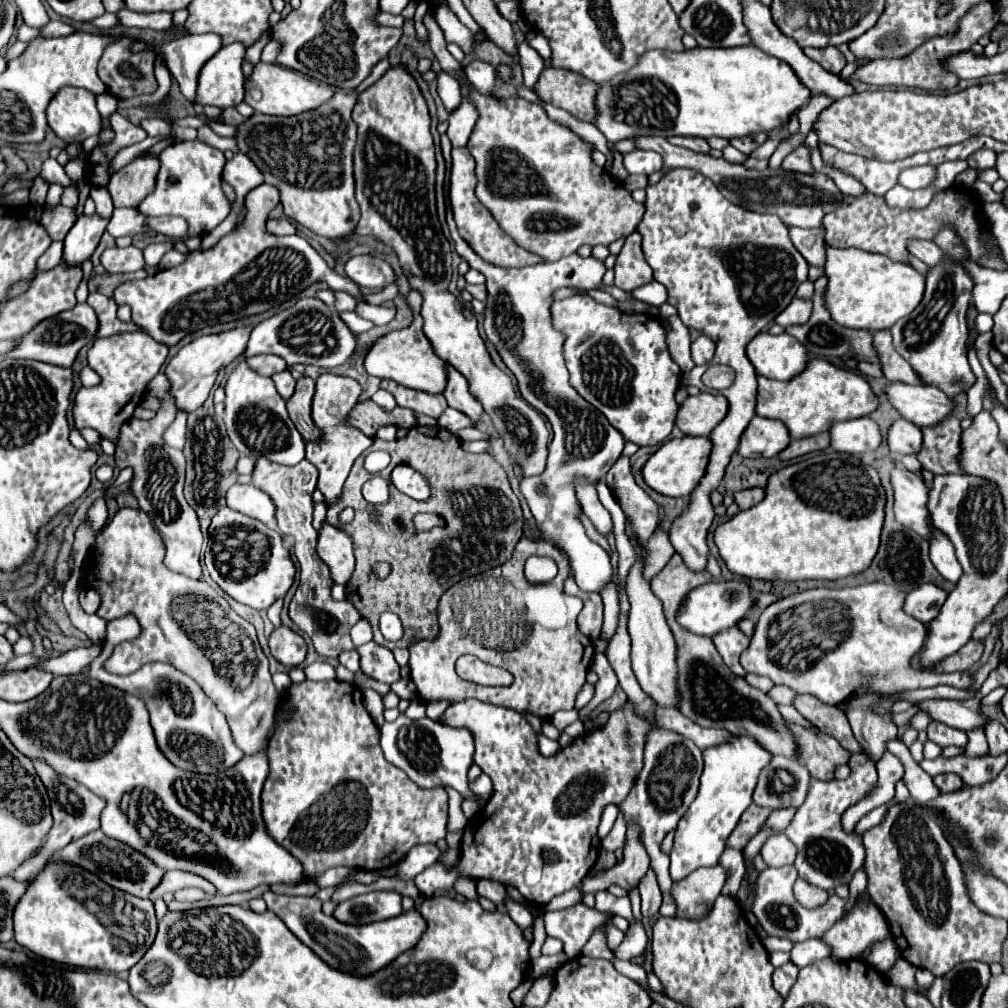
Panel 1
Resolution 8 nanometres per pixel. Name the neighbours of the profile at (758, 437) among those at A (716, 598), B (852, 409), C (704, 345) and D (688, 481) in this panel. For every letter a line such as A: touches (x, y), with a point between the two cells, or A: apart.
A: apart
B: touches (779, 420)
C: apart
D: apart

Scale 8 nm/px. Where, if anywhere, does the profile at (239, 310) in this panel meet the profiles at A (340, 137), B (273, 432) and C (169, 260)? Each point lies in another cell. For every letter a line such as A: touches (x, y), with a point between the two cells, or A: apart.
A: touches (277, 188)
B: apart
C: touches (175, 266)

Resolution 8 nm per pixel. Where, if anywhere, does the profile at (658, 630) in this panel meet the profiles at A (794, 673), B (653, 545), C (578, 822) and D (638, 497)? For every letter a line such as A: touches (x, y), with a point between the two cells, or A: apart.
A: apart
B: touches (644, 563)
C: touches (665, 705)
D: touches (634, 532)

